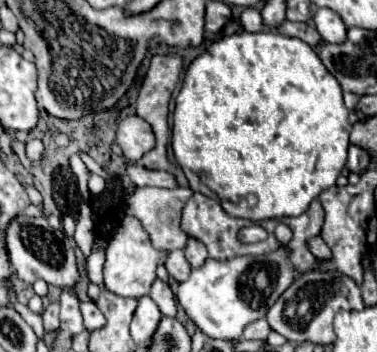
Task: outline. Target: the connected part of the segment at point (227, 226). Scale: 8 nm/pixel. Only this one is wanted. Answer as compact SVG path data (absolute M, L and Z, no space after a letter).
M195 192L187 204L183 206L183 212L181 212L181 230L191 236L191 238L199 238L199 242L203 242L209 250L209 256L219 260L219 262L225 262L229 258L237 258L237 256L261 256L261 254L269 254L269 252L275 252L279 250L283 244L277 242L275 244L275 236L273 236L273 230L275 230L275 220L265 220L261 222L261 226L269 232L269 238L263 240L263 242L257 242L257 244L243 244L239 242L237 234L243 226L251 226L253 222L251 220L243 220L243 218L233 218L229 216L221 204L215 200L215 198L209 198L201 192Z

